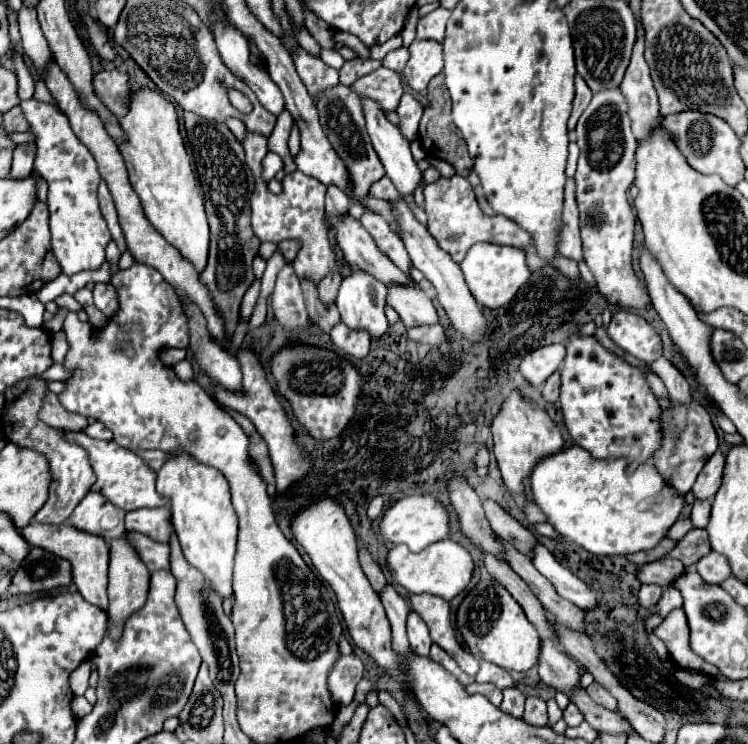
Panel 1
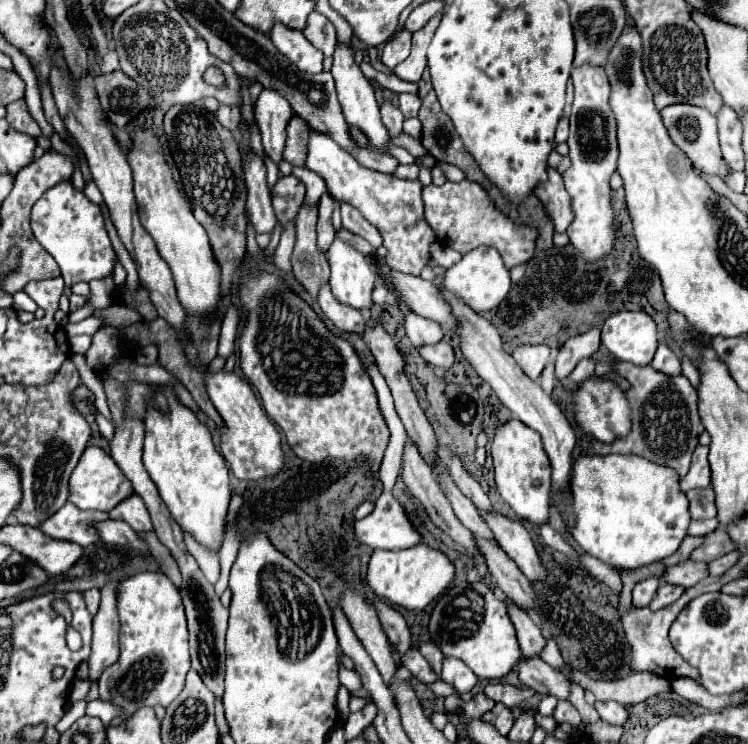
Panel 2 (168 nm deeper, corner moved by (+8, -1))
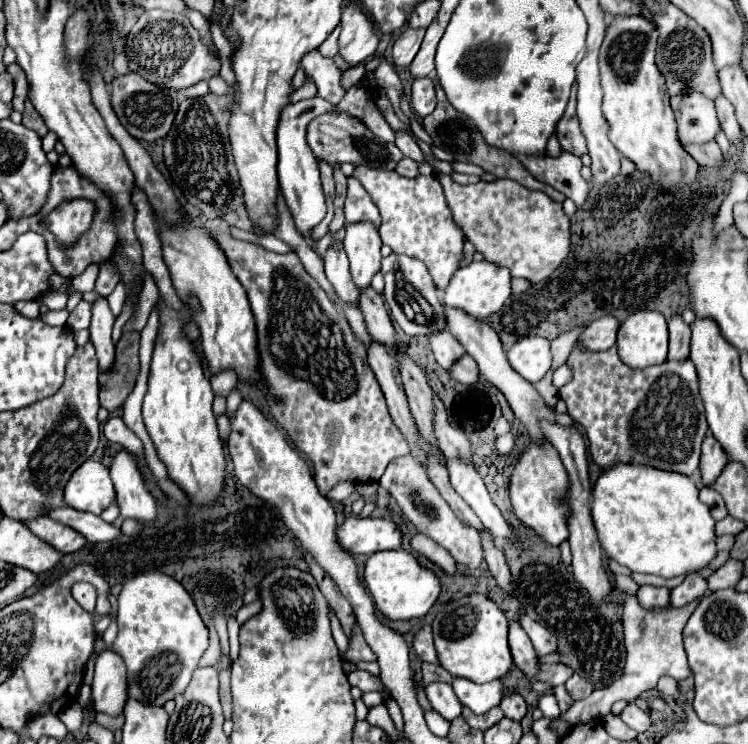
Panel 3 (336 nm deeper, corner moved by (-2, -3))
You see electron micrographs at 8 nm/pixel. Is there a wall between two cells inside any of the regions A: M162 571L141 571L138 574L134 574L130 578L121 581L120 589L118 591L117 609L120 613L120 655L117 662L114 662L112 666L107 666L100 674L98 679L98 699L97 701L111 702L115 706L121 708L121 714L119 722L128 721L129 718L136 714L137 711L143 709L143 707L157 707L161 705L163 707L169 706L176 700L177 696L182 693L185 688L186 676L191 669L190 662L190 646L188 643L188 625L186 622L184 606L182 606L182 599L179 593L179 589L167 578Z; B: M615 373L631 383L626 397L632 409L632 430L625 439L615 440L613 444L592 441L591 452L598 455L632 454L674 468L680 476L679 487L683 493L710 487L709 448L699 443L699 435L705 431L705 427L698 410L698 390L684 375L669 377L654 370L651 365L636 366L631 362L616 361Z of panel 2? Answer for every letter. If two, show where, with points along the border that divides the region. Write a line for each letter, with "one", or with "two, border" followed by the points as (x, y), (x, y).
A: one
B: two, border (699, 445), (692, 452), (686, 474), (680, 478)

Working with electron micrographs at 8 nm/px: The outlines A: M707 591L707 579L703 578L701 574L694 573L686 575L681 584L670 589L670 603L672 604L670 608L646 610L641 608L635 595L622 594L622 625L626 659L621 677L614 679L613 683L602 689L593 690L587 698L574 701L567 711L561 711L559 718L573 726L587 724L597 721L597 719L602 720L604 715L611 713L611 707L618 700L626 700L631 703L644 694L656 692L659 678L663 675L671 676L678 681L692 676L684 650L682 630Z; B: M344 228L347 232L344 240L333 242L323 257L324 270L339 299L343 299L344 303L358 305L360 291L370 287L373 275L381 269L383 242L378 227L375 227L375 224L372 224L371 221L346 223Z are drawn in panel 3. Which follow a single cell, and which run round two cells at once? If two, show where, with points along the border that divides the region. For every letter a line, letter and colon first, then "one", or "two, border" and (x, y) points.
A: two, border (699, 599), (697, 598), (680, 607), (672, 607)
B: two, border (342, 241), (352, 281), (361, 289)

